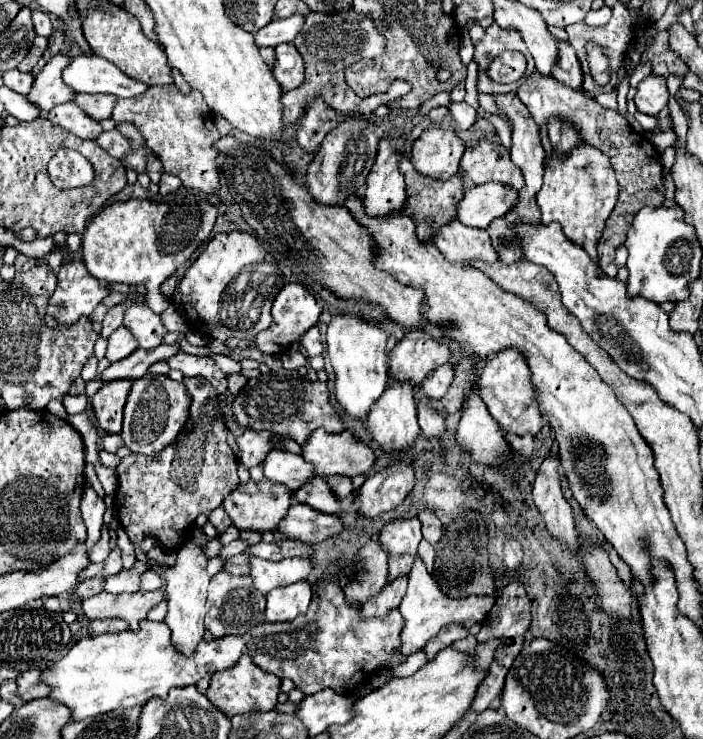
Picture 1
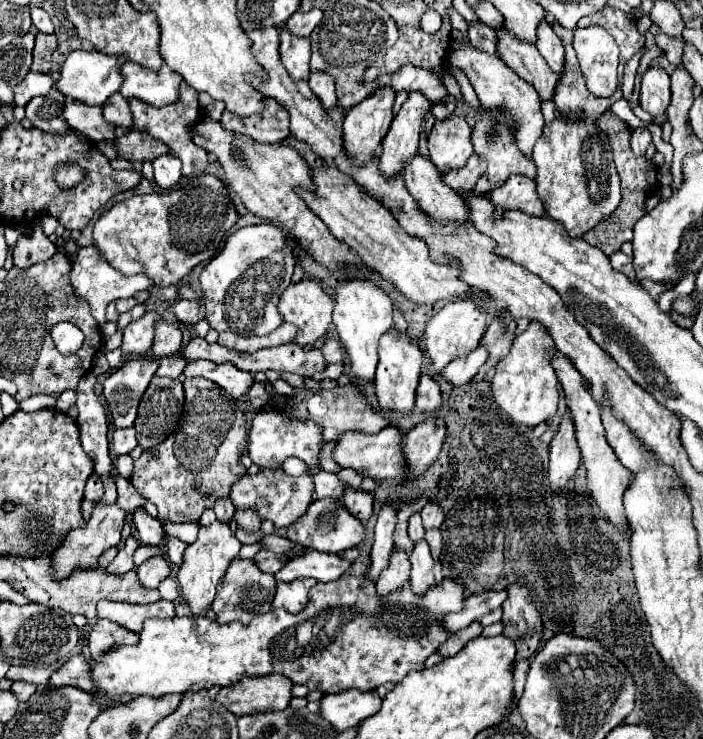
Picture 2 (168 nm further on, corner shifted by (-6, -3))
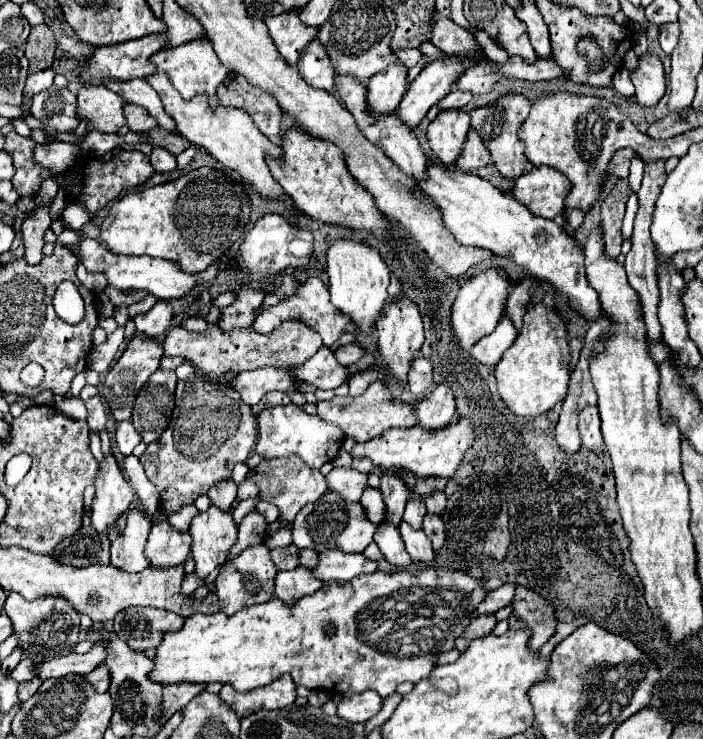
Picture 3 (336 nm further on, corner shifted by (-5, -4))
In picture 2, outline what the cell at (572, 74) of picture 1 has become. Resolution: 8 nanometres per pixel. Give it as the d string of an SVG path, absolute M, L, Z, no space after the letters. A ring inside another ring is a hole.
M546 22L540 24L536 48L540 50L542 58L548 62L548 66L550 66L556 74L562 74L562 72L564 72L564 64L566 64L564 44L562 44L562 40L554 34L552 26L548 26Z

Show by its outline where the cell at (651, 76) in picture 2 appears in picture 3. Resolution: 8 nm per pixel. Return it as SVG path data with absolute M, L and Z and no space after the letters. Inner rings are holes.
M645 51L639 57L637 69L631 71L631 81L635 85L637 103L645 107L655 105L665 95L665 83L667 83L661 59L655 53Z

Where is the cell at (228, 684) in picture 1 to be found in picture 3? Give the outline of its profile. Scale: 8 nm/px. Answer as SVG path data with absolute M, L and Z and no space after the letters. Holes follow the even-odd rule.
M281 675L271 685L257 687L257 689L251 689L247 693L235 691L231 685L223 685L219 697L241 719L241 717L247 717L247 715L261 711L261 709L267 709L267 711L285 709L295 701L297 693L295 693L295 683L293 683L291 675Z

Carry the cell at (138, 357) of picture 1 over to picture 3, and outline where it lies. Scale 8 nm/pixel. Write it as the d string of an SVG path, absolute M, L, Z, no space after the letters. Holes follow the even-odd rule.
M321 347L303 367L295 369L295 373L301 381L311 383L317 389L337 389L353 377L347 367L339 365L333 349L329 347Z

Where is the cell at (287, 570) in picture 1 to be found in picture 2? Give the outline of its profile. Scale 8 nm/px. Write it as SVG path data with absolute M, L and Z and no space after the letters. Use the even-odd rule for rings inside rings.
M308 550L302 556L288 560L276 574L276 582L294 582L298 578L314 578L314 580L336 580L350 568L350 562L338 558L336 554L312 552Z

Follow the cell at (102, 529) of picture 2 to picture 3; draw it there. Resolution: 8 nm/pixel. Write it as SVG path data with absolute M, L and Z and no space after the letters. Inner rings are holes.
M107 455L99 463L95 489L97 493L91 507L91 523L95 531L107 531L107 527L111 527L115 519L129 509L135 497L113 455Z

